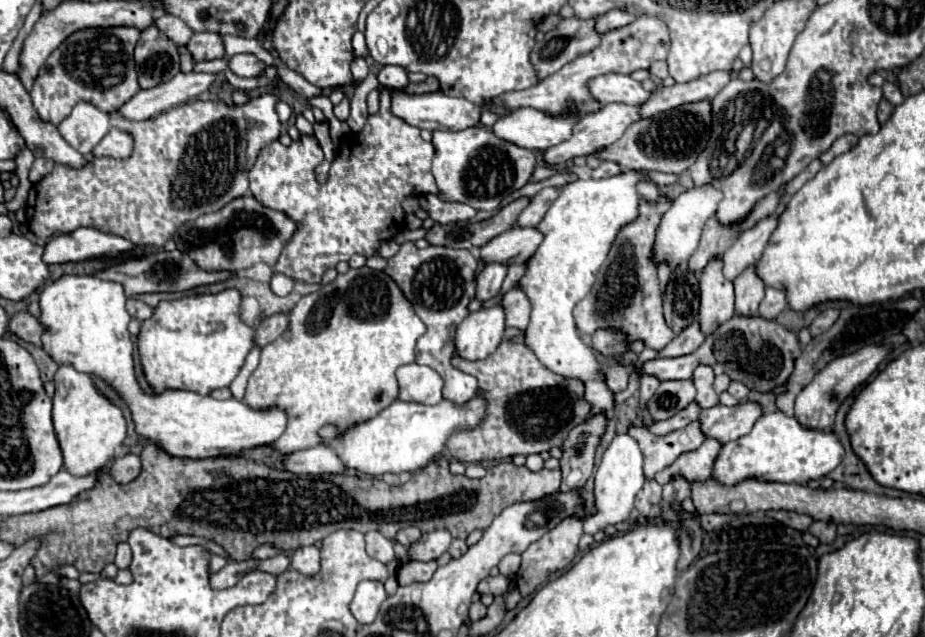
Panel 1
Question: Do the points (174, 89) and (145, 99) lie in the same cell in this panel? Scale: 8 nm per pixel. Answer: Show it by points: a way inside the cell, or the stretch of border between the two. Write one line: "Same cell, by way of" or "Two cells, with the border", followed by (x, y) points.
Same cell, by way of (159, 91)

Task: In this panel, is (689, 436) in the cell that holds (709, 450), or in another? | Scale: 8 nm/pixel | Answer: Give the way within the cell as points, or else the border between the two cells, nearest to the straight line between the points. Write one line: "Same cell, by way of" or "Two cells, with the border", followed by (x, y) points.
Two cells, with the border (654, 479), (654, 475), (657, 472), (674, 464), (675, 460), (683, 452), (697, 450), (708, 437)

